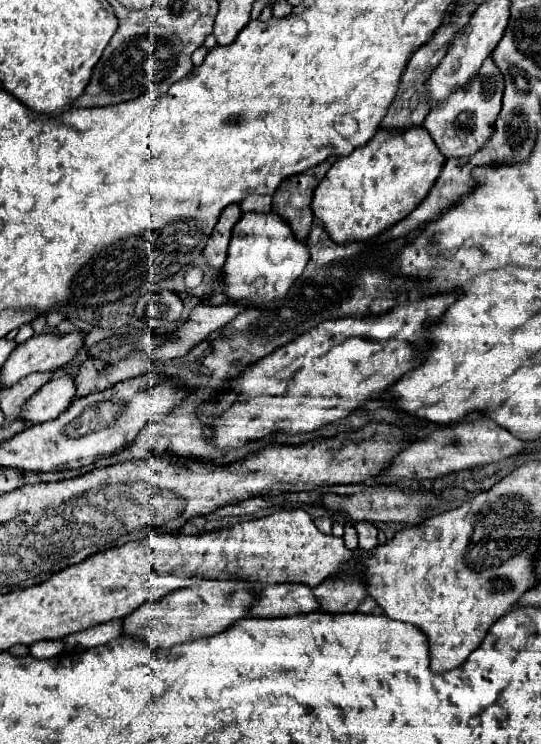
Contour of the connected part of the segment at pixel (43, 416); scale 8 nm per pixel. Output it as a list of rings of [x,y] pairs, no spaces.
[[[71,375],[55,377],[27,399],[27,405],[23,405],[23,413],[19,413],[19,419],[27,423],[51,421],[59,413],[63,413],[67,405],[71,405],[73,395],[75,395],[73,377]]]

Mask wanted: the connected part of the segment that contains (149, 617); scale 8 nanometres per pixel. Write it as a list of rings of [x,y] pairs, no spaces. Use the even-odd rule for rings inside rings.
[[[207,581],[199,587],[177,589],[159,601],[151,601],[135,609],[123,619],[123,633],[133,639],[143,639],[149,649],[165,649],[175,647],[187,641],[195,641],[199,637],[211,637],[215,633],[225,631],[237,619],[243,619],[255,597],[243,583],[235,581]]]

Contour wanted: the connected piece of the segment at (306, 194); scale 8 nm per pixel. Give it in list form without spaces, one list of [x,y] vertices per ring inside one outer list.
[[[329,157],[321,165],[285,179],[273,195],[273,211],[279,213],[291,225],[295,237],[299,237],[301,241],[307,239],[311,223],[315,219],[311,213],[313,191],[333,163],[335,157]]]

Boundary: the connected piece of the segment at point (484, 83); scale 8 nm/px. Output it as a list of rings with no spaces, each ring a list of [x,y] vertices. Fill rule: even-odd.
[[[489,57],[481,65],[477,77],[471,79],[471,85],[465,85],[463,89],[455,91],[447,99],[447,105],[439,105],[439,109],[429,111],[429,115],[423,121],[423,127],[431,133],[433,141],[437,143],[437,147],[445,157],[471,157],[485,145],[485,141],[493,133],[495,119],[501,111],[503,87],[505,87],[503,75]]]

